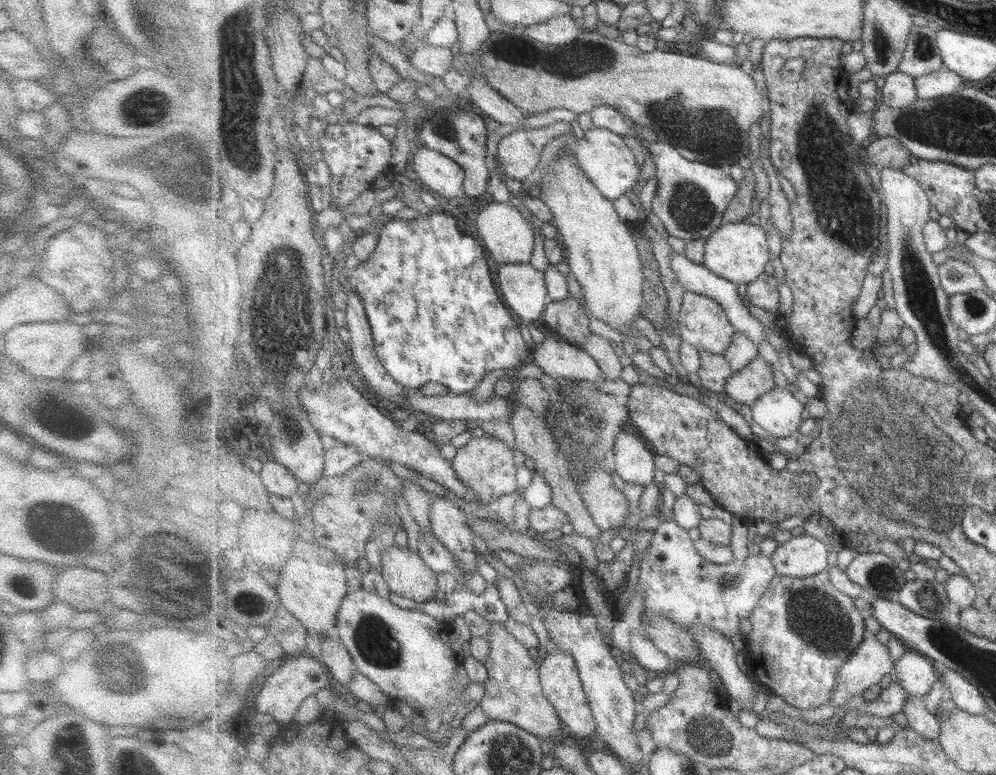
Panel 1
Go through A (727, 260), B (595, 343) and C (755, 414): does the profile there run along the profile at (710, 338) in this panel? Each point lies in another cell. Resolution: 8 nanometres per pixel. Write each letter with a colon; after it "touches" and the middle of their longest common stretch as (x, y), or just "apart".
A: apart
B: apart
C: apart

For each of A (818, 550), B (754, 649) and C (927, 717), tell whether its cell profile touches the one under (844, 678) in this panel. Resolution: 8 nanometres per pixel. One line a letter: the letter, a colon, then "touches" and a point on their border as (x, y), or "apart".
A: apart
B: touches (844, 664)
C: apart

